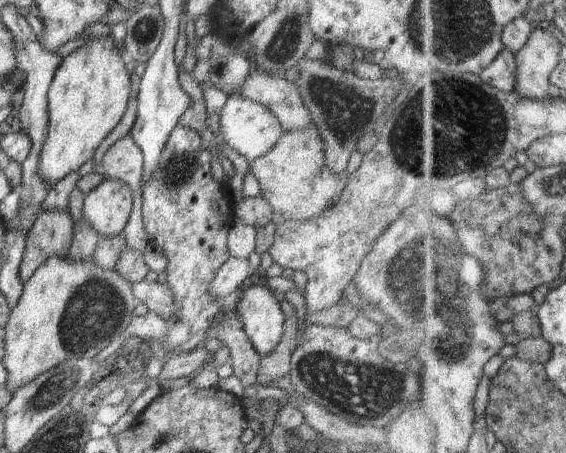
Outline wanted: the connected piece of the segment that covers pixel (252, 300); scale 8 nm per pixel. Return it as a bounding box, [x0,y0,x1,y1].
[237,282,285,355]

